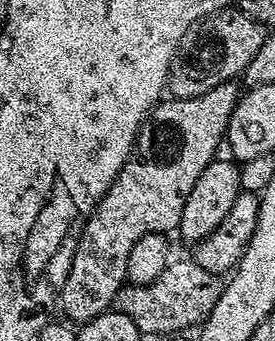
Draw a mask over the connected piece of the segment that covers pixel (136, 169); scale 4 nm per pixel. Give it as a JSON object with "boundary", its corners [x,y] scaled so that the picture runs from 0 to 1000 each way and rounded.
{"boundary":[[[865,240],[796,243],[767,267],[695,290],[589,293],[556,311],[538,343],[513,358],[498,411],[484,416],[484,443],[447,478],[433,513],[404,537],[309,648],[302,677],[280,704],[273,748],[258,760],[251,815],[229,830],[215,862],[215,906],[240,918],[265,947],[305,947],[345,935],[385,915],[422,886],[425,856],[458,833],[462,754],[476,724],[527,689],[553,683],[625,686],[655,663],[665,630],[665,595],[680,595],[680,572],[695,572],[695,548],[738,513],[738,490],[753,490],[793,457],[789,434],[807,434],[833,384],[833,352],[862,311],[869,282]]]}

